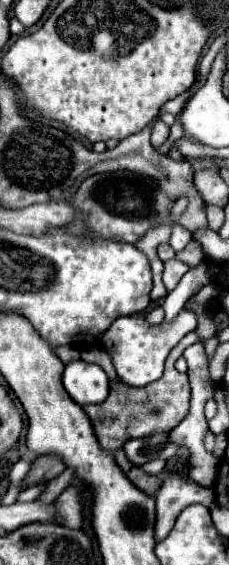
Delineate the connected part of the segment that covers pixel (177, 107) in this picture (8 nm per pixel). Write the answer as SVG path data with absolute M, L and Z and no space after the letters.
M190 89L177 96L177 98L166 102L159 111L159 117L161 117L164 113L172 113L177 115L181 112L184 104L190 98Z

